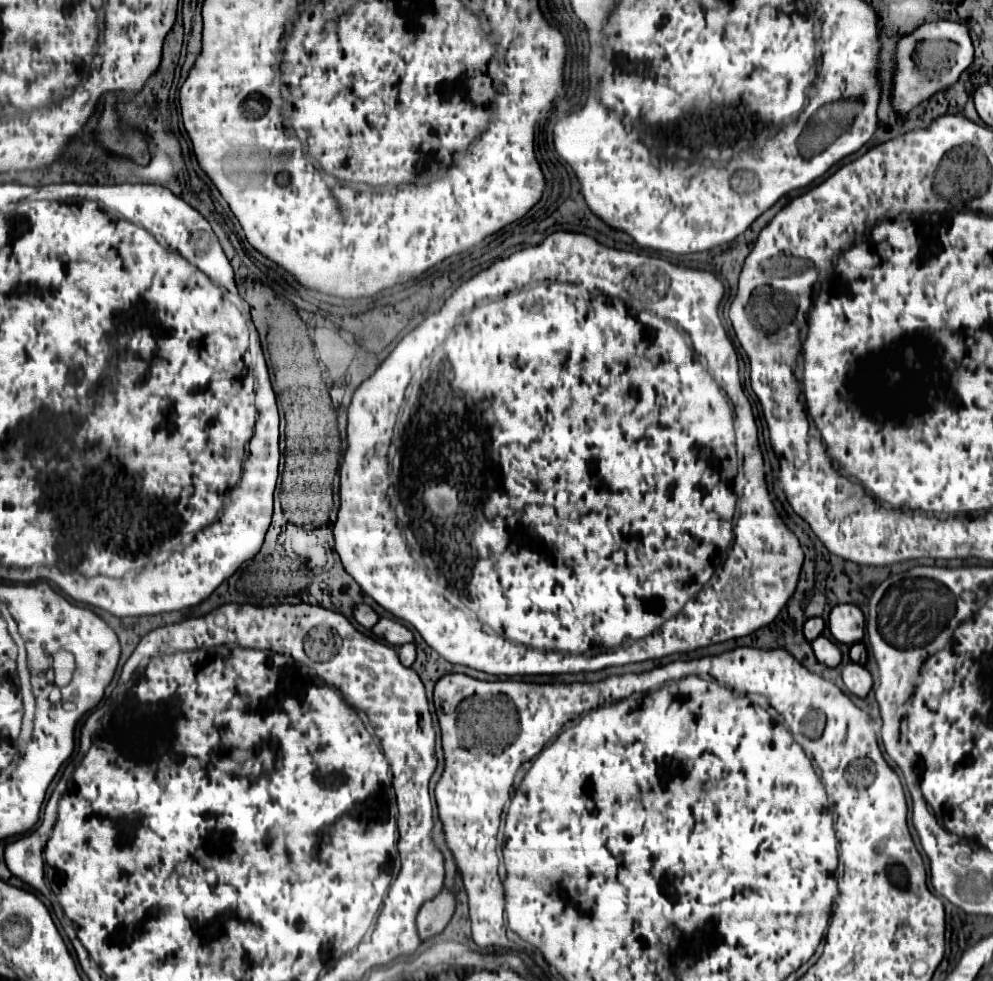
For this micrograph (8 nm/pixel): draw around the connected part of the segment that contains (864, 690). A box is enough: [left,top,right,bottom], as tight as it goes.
[842,663,872,697]

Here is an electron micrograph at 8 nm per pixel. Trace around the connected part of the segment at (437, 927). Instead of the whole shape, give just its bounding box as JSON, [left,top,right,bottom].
[416,887,456,939]

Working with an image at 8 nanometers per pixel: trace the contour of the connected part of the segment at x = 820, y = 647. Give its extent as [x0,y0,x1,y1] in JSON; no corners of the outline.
[812,635,840,667]

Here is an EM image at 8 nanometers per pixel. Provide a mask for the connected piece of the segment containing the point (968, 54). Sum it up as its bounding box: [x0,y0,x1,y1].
[892,21,974,113]

